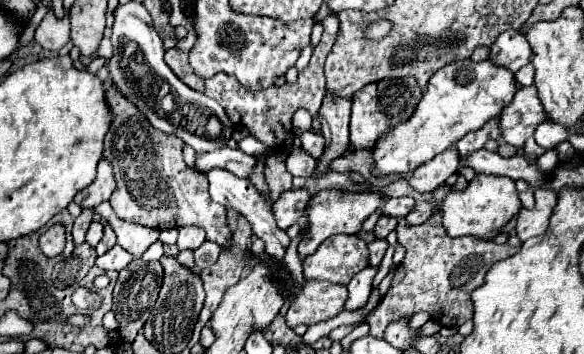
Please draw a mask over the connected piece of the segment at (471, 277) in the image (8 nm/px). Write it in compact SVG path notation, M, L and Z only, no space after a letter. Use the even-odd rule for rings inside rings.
M433 213L423 225L413 227L405 225L405 219L399 219L395 233L407 253L395 271L387 295L381 297L379 305L367 315L371 337L383 337L385 329L393 321L411 317L419 311L429 313L431 319L443 327L459 327L463 321L473 319L473 301L469 299L471 291L485 281L487 271L497 261L519 251L519 247L499 245L477 237L449 237L441 225L441 213Z

